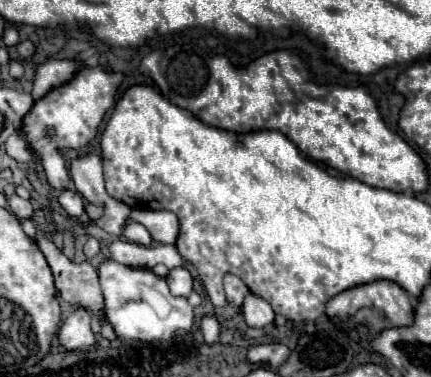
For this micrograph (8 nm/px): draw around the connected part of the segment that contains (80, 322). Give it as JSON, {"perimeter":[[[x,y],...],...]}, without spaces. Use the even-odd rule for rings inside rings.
{"perimeter":[[[75,309],[75,313],[71,313],[63,321],[59,329],[59,339],[61,345],[69,351],[83,351],[93,347],[97,341],[91,327],[91,315],[85,309]]]}

